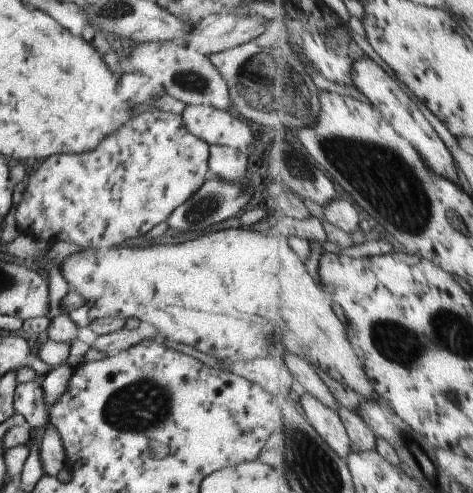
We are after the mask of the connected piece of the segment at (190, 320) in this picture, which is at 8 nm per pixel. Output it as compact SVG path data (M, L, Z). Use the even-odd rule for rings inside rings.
M252 219L242 227L229 228L224 230L216 230L216 232L208 232L202 234L192 240L184 240L180 243L151 244L148 246L108 246L108 248L86 248L80 252L64 257L60 262L58 270L62 278L67 282L68 290L74 291L85 299L82 306L76 307L68 314L70 320L78 327L87 326L89 322L97 318L106 318L117 316L119 319L130 318L130 322L138 322L138 326L152 326L153 330L160 336L164 336L170 342L178 342L178 344L186 344L202 354L213 356L221 361L251 361L252 359L261 359L273 355L276 359L290 360L292 357L302 357L304 360L312 363L315 367L320 368L323 372L327 372L332 378L341 382L344 386L350 387L357 393L360 393L368 401L382 402L381 396L378 394L377 384L367 375L365 364L356 356L352 342L348 340L348 330L343 322L338 322L334 318L332 308L320 298L320 286L318 282L310 276L308 268L304 268L304 260L290 246L288 237L276 237L268 235L264 232L261 222L258 219Z

